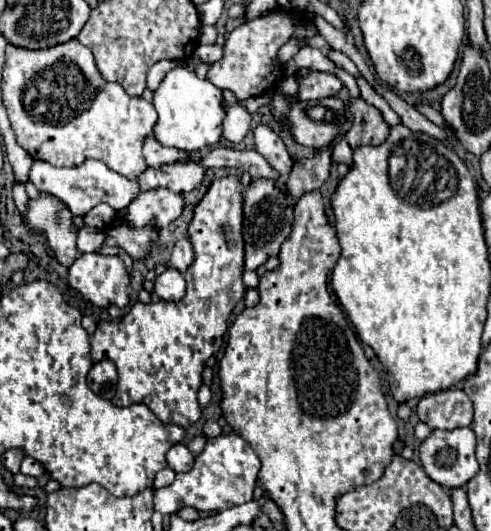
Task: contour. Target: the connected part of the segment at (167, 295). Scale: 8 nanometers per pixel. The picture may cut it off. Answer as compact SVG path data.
M167 268L163 274L155 278L155 294L163 300L179 302L185 296L185 290L187 290L185 278L175 268Z

